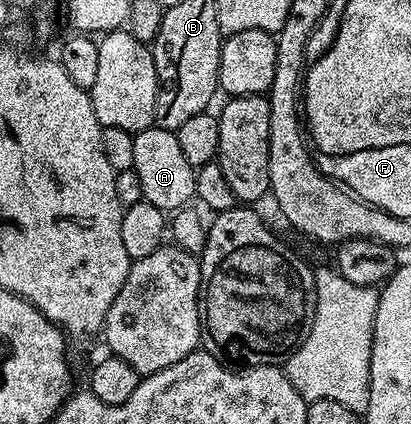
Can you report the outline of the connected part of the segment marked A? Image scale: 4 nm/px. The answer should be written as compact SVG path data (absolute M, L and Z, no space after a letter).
M155 125L137 132L134 136L134 165L142 183L144 200L170 213L185 208L196 194L195 168L186 160L175 132Z

